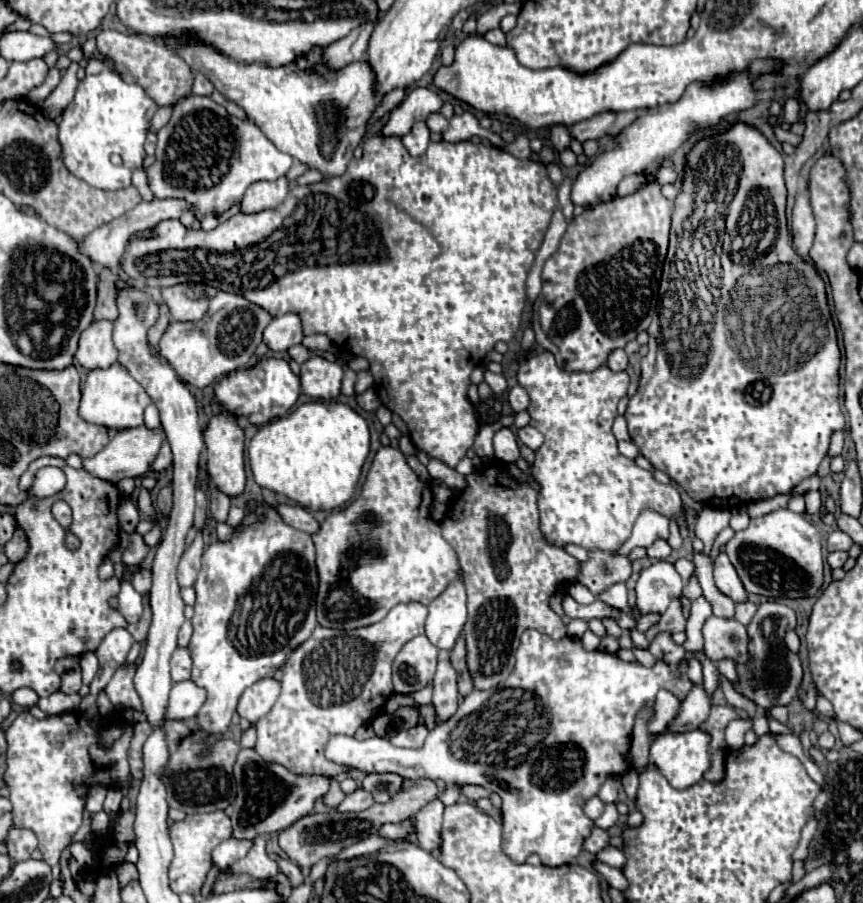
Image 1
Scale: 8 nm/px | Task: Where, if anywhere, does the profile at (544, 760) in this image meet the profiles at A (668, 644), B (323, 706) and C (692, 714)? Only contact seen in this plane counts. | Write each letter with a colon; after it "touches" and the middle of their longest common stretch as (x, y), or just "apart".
A: touches (670, 663)
B: touches (330, 759)
C: touches (688, 693)

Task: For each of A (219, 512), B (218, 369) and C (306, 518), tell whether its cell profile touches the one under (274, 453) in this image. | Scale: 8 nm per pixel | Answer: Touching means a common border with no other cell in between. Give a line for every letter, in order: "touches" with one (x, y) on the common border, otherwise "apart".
A: apart
B: apart
C: touches (307, 509)

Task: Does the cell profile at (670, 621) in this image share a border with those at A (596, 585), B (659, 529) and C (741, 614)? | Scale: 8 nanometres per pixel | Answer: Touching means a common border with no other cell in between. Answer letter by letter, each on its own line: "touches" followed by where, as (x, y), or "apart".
A: apart
B: apart
C: apart

